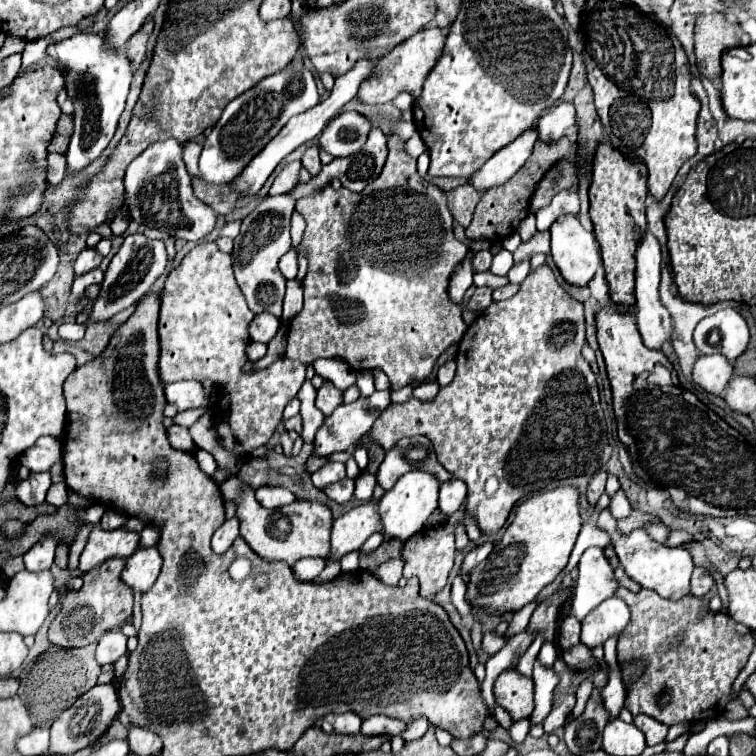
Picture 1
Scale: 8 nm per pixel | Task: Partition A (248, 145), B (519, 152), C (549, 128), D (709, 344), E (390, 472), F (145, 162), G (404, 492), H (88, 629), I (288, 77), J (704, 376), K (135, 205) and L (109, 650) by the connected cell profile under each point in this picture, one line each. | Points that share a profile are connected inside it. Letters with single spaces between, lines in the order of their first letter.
A I
B
C
D
E
F K
G
H
J
L

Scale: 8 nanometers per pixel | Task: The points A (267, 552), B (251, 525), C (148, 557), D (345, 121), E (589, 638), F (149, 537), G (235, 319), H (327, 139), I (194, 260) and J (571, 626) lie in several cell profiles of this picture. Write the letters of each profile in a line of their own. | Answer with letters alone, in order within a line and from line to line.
A B
C
D H
E
F
G I
J

